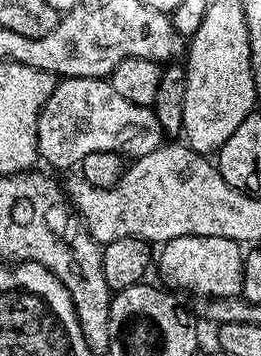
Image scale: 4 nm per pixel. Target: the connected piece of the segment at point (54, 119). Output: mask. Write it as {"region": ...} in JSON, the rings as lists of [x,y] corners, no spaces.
{"region":[[[60,78],[56,82],[49,101],[45,101],[37,121],[39,159],[47,162],[48,168],[78,168],[83,159],[89,157],[89,153],[105,153],[106,151],[115,151],[121,156],[136,160],[145,153],[153,153],[153,149],[163,146],[164,142],[165,136],[154,110],[151,107],[133,105],[133,101],[125,101],[125,97],[118,95],[107,79]]]}

